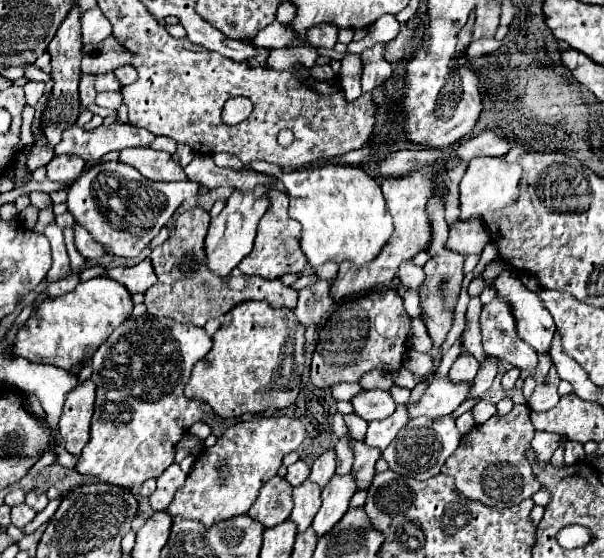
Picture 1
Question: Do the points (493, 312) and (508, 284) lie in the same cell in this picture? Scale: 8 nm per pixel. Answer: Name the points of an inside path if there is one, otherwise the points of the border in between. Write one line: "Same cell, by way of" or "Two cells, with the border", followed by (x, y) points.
Two cells, with the border (496, 298), (503, 298), (503, 300), (508, 302), (515, 317), (516, 333), (519, 334), (522, 341), (531, 345), (539, 354)

